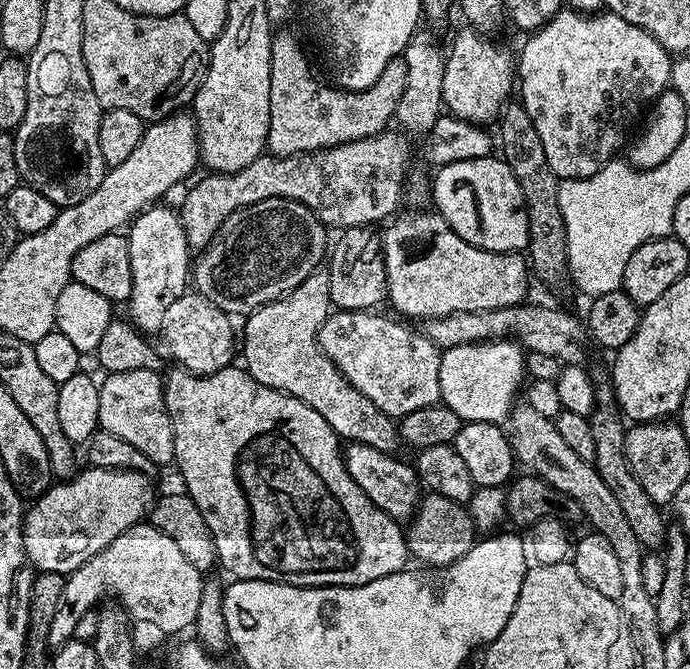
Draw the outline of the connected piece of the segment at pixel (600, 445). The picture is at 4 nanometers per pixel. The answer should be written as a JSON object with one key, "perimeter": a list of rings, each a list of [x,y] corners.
{"perimeter":[[[607,379],[595,381],[596,407],[592,410],[590,417],[592,421],[592,433],[594,434],[594,450],[596,451],[595,465],[602,482],[610,486],[614,498],[622,505],[626,519],[630,527],[634,529],[638,542],[646,550],[660,550],[664,546],[664,536],[668,533],[669,525],[664,524],[664,516],[661,505],[655,504],[646,490],[642,490],[642,484],[633,474],[632,468],[628,465],[628,459],[624,456],[624,433],[626,431],[625,421],[622,413],[613,397],[612,385]]]}

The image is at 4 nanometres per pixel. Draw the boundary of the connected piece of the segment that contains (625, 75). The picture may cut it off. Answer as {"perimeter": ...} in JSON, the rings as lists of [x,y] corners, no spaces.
{"perimeter":[[[607,10],[599,14],[558,11],[550,22],[537,28],[527,39],[520,56],[532,60],[530,111],[534,130],[538,130],[538,138],[542,138],[546,150],[546,162],[550,162],[550,170],[560,180],[590,178],[590,174],[598,174],[602,166],[614,159],[620,147],[625,147],[628,131],[637,127],[636,119],[643,117],[649,105],[663,92],[669,91],[673,57],[653,36],[646,34],[646,30]]]}

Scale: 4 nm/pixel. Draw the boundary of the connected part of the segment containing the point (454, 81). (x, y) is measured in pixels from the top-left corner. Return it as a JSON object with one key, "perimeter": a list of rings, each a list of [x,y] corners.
{"perimeter":[[[471,26],[452,40],[452,49],[447,49],[442,74],[442,98],[444,108],[451,115],[481,126],[488,126],[499,117],[500,109],[509,103],[512,92],[512,56],[496,48],[495,39]]]}

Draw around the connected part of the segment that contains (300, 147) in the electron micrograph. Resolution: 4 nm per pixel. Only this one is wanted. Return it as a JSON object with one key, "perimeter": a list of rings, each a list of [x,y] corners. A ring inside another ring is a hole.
{"perimeter":[[[277,31],[273,35],[267,147],[271,155],[293,156],[299,152],[317,152],[377,136],[385,131],[393,123],[402,90],[406,90],[406,62],[403,58],[392,60],[390,66],[382,70],[382,78],[361,92],[346,92],[339,86],[329,84],[312,77],[304,52],[290,33]]]}

